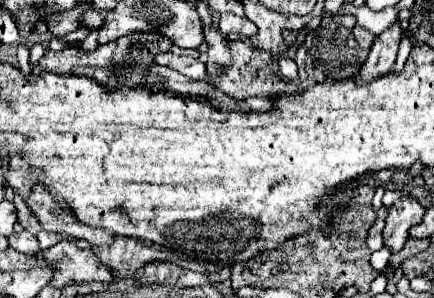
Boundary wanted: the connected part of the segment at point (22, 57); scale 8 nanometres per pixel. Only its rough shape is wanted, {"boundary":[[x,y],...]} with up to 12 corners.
{"boundary":[[20,43],[16,49],[20,71],[26,75],[32,71],[28,61],[28,45]]}

